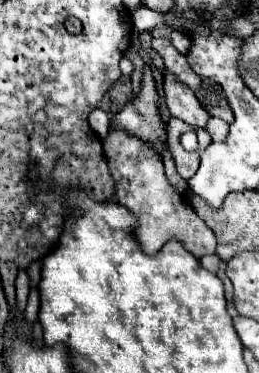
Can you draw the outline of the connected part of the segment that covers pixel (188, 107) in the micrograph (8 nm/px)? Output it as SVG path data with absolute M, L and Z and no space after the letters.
M165 73L165 103L167 103L173 117L177 117L177 119L181 119L193 127L205 129L207 119L211 117L199 105L193 91L187 89L181 81L177 81L177 77L171 73Z

